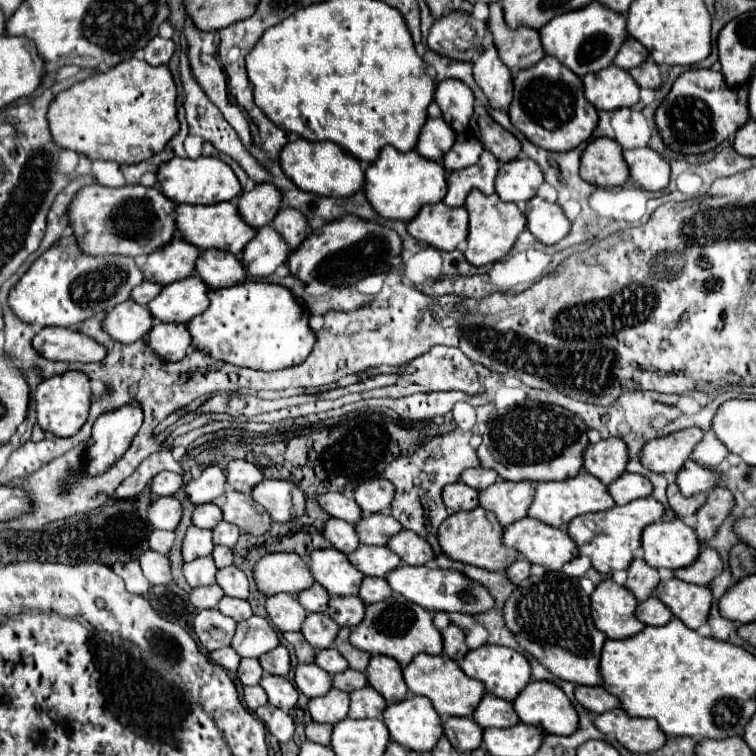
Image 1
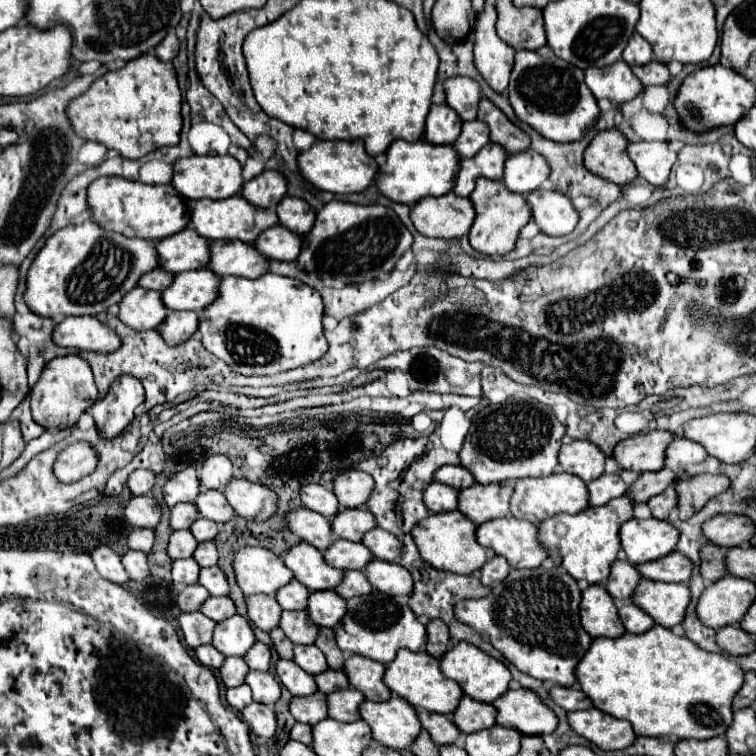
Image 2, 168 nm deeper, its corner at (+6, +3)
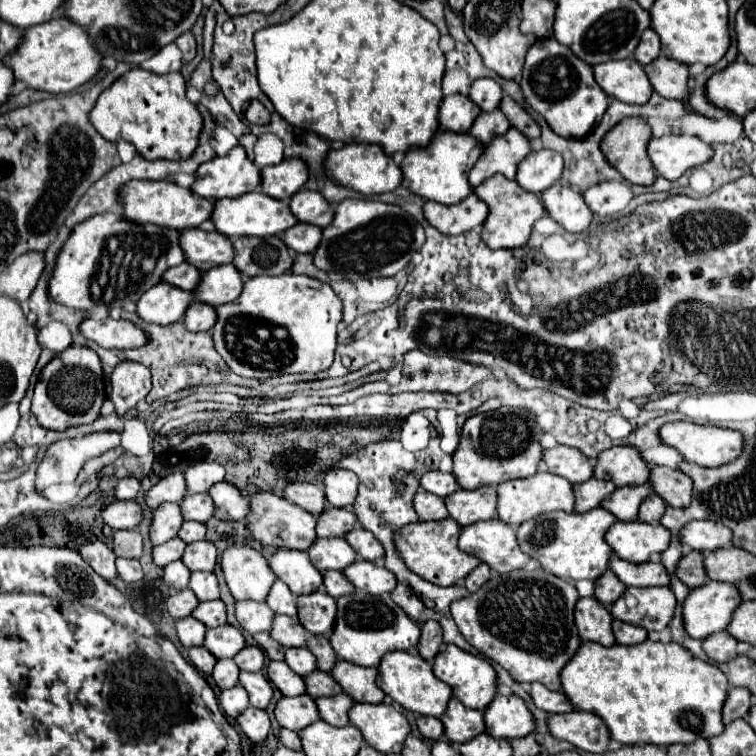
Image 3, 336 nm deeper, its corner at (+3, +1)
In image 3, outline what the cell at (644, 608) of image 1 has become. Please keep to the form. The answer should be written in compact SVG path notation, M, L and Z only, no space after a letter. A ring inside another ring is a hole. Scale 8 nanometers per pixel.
M613 621L613 633L617 637L617 643L621 645L635 645L647 639L647 631L643 627L635 627L631 623L621 623L621 621Z

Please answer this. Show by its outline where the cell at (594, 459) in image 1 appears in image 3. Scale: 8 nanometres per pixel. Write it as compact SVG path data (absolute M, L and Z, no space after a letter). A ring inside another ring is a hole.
M559 445L555 449L547 449L543 461L549 467L549 473L561 475L571 483L583 483L593 477L591 461L577 447Z

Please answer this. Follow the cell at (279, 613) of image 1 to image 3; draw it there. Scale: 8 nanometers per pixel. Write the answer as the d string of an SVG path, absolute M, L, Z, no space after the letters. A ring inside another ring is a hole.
M237 601L235 615L239 625L251 635L261 631L271 631L273 619L275 619L275 613L271 611L271 607L259 601Z

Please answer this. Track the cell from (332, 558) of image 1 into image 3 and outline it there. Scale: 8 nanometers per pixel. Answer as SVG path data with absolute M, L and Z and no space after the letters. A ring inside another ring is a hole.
M279 549L269 559L269 567L281 581L289 585L295 595L315 593L323 587L323 573L313 567L307 551Z

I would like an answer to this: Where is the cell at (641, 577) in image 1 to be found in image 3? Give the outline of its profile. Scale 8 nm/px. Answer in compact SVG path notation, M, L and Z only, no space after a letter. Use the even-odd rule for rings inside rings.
M607 569L601 579L595 581L595 597L605 605L605 607L611 607L619 597L621 593L625 591L625 585L617 579L617 575Z

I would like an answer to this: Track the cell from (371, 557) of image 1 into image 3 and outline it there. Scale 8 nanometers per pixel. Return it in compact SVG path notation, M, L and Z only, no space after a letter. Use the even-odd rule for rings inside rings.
M343 537L317 539L317 543L313 543L313 547L309 547L307 553L311 557L311 563L319 571L329 571L329 569L343 571L345 567L357 561L357 553L353 551L353 547L349 547L349 543Z

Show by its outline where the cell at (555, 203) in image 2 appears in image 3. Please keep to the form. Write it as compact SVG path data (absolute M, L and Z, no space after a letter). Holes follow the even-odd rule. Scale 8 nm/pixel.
M557 183L549 187L541 193L541 201L547 215L557 221L567 233L583 233L593 219L593 213L585 205L581 193L575 193L567 185Z

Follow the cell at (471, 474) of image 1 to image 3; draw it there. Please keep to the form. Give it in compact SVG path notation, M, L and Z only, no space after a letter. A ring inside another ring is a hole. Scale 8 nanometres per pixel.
M429 471L423 475L421 479L421 487L425 491L431 491L439 497L447 497L451 495L453 491L459 489L459 483L455 479L453 473L443 473L443 471Z

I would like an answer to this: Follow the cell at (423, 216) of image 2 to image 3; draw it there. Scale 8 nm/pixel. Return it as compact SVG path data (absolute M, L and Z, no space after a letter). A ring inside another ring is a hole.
M475 193L467 195L457 205L441 205L425 201L425 219L443 235L461 235L481 225L487 217L487 205Z

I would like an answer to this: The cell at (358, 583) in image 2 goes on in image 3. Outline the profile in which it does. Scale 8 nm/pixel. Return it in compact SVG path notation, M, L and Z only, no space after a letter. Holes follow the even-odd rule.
M325 571L325 583L323 585L325 585L327 593L335 599L339 599L343 595L353 595L357 591L355 585L345 575L341 575L341 571Z

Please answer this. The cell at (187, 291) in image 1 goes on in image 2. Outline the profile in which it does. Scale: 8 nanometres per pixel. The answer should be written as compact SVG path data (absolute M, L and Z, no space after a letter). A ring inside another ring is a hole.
M210 269L178 273L174 283L162 291L162 301L168 309L202 311L218 297L220 277Z

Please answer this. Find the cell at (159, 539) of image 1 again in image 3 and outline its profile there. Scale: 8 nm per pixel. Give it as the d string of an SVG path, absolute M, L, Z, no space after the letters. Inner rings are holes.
M113 531L113 551L117 557L135 557L143 555L143 537L139 531Z

